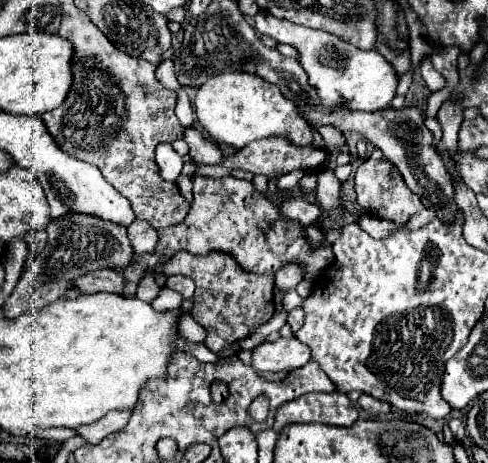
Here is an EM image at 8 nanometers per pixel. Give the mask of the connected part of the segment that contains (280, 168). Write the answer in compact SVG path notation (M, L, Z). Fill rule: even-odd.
M265 138L265 140L255 140L251 144L247 144L243 150L237 150L235 154L227 156L221 160L221 164L215 164L215 166L209 166L209 164L197 164L197 170L191 174L193 176L207 176L207 178L225 178L225 176L231 176L233 170L247 170L247 172L253 172L253 174L263 174L267 178L271 176L281 176L281 174L287 174L291 170L305 170L305 172L311 172L311 170L321 170L325 166L325 158L327 158L327 152L321 150L321 148L315 148L315 146L303 146L303 148L295 148L291 146L291 142L287 142L285 138Z

